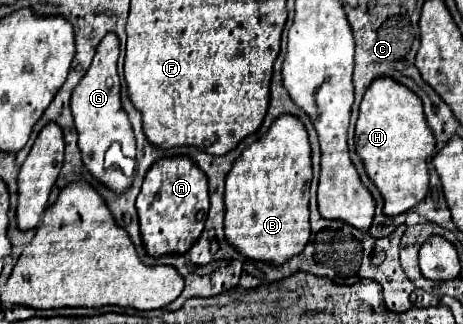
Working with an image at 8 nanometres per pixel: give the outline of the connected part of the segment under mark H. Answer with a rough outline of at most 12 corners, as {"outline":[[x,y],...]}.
{"outline":[[389,77],[361,101],[355,145],[385,215],[429,193],[437,139]]}

